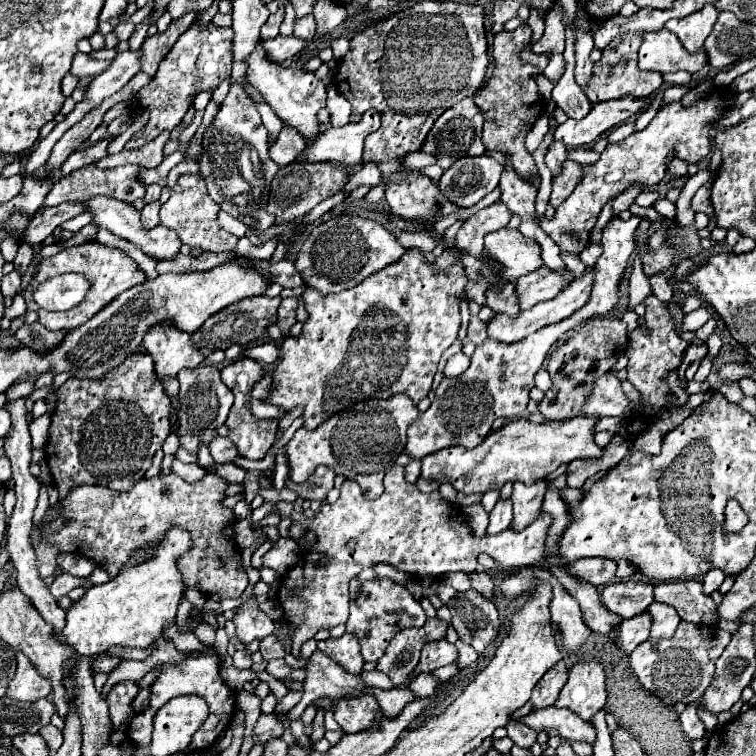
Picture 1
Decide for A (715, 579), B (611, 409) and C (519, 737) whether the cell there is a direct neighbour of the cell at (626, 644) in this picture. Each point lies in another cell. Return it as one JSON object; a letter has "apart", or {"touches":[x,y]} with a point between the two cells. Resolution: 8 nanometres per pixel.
{"A":"apart","B":"apart","C":"apart"}

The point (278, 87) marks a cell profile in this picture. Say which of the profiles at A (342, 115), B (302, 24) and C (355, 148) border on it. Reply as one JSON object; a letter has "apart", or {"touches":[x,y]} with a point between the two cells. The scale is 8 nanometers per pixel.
{"A":{"touches":[327,97]},"B":"apart","C":{"touches":[315,137]}}

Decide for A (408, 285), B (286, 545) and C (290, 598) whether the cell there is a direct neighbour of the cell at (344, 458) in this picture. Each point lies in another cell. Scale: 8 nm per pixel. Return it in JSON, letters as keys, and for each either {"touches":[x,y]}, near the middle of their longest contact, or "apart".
{"A":{"touches":[324,420]},"B":"apart","C":{"touches":[361,489]}}

